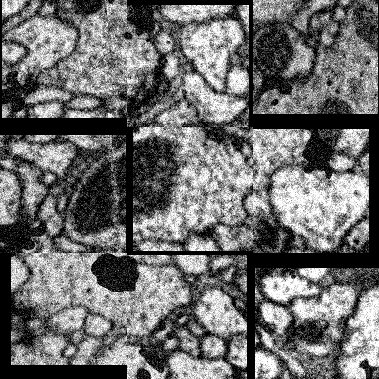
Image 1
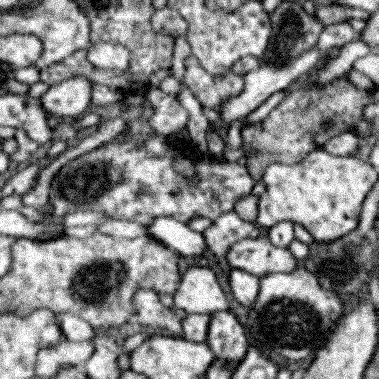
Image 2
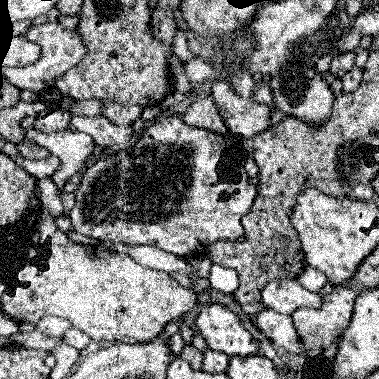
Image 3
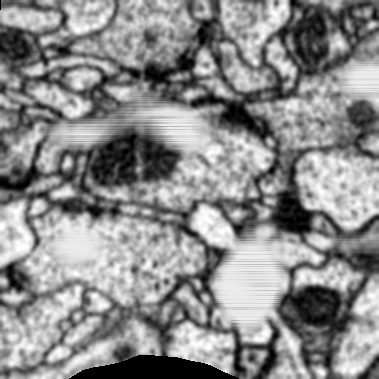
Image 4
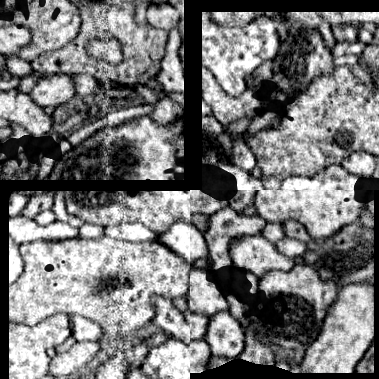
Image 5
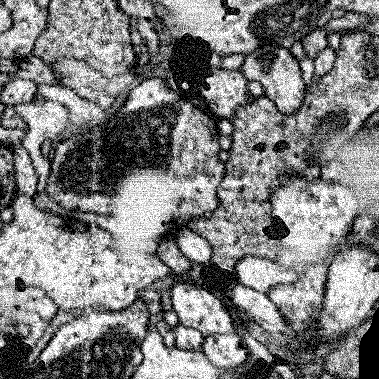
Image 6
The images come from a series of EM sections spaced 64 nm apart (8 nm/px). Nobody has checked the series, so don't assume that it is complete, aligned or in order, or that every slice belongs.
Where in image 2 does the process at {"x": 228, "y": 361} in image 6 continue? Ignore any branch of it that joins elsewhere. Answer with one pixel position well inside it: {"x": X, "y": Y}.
{"x": 226, "y": 338}

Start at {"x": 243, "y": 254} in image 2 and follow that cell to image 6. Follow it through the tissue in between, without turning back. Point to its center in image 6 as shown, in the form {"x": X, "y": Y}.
{"x": 263, "y": 276}

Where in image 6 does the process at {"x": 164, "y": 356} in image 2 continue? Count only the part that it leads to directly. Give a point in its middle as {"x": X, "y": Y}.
{"x": 165, "y": 372}

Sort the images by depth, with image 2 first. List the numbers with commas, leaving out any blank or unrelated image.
2, 5, 4, 1, 3, 6

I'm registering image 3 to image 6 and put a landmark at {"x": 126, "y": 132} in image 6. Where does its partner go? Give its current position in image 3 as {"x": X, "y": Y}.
{"x": 153, "y": 162}

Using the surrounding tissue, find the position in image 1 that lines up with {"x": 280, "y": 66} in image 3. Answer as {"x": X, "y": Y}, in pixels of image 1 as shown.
{"x": 258, "y": 36}

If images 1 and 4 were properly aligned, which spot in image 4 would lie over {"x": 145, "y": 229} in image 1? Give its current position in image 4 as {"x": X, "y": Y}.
{"x": 157, "y": 200}

